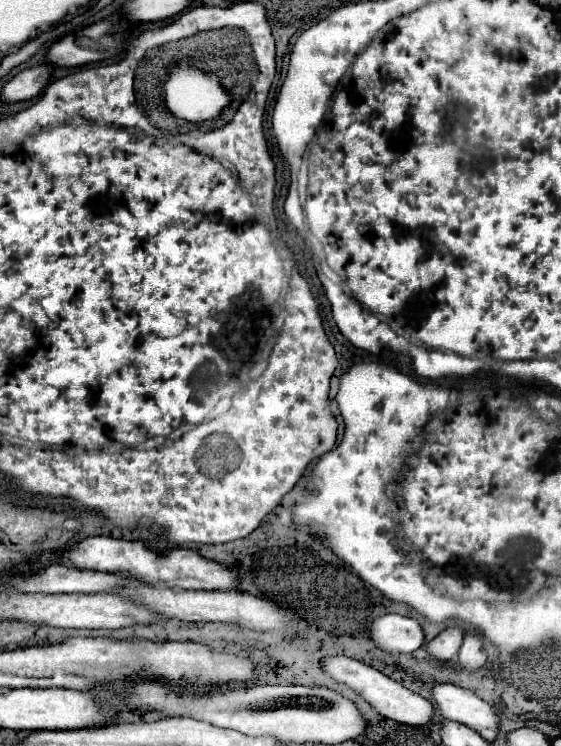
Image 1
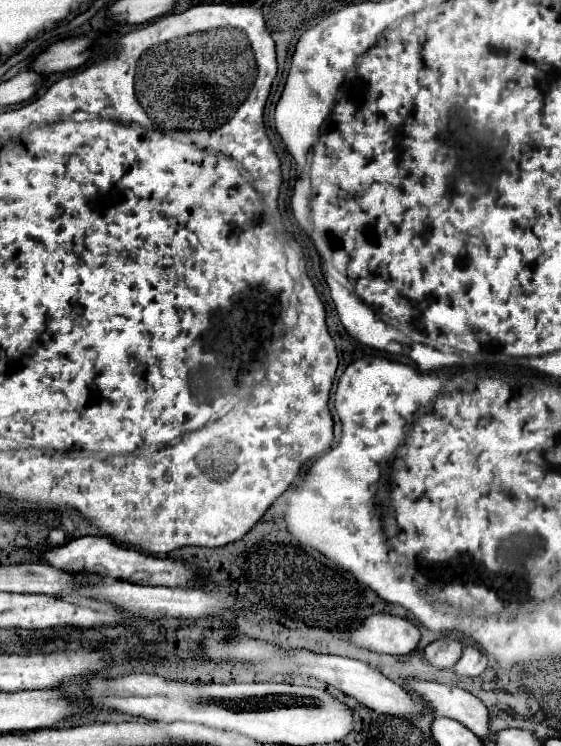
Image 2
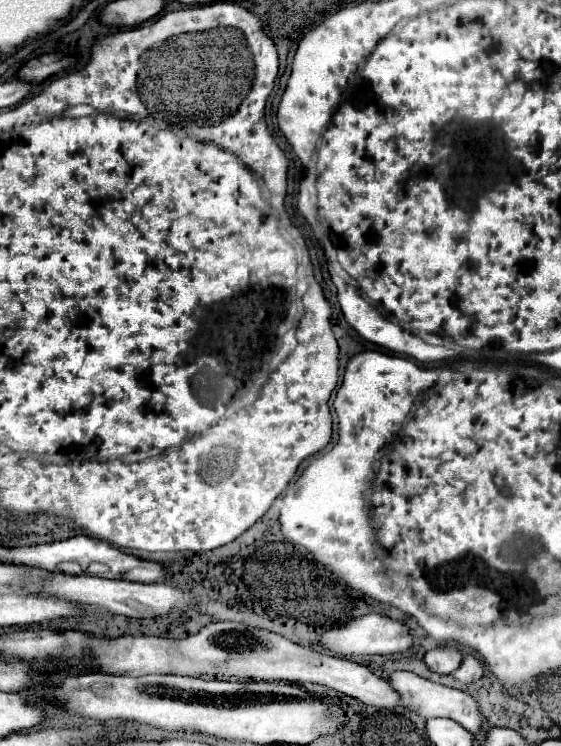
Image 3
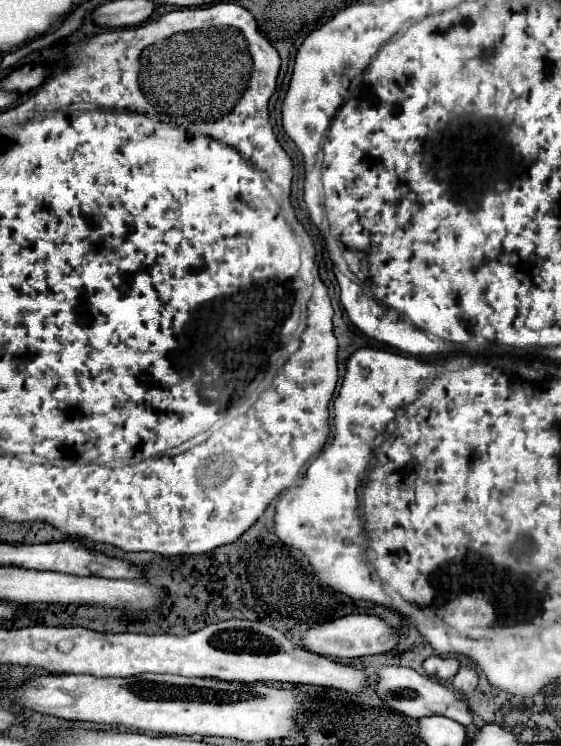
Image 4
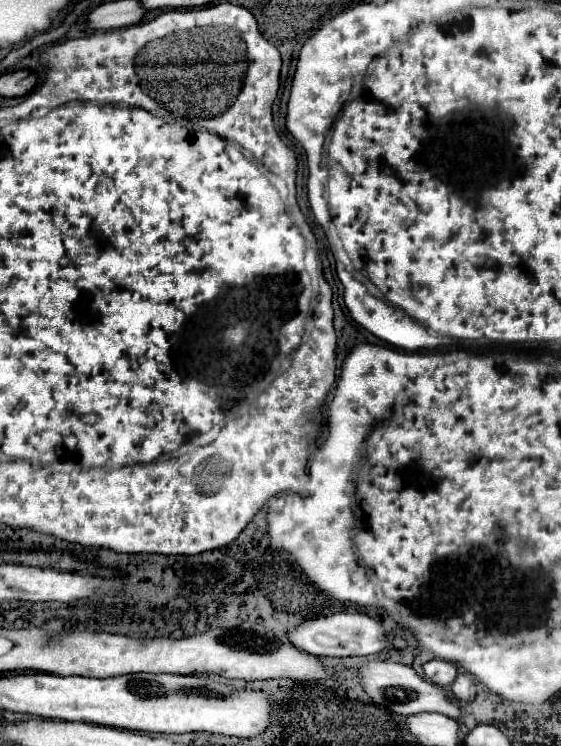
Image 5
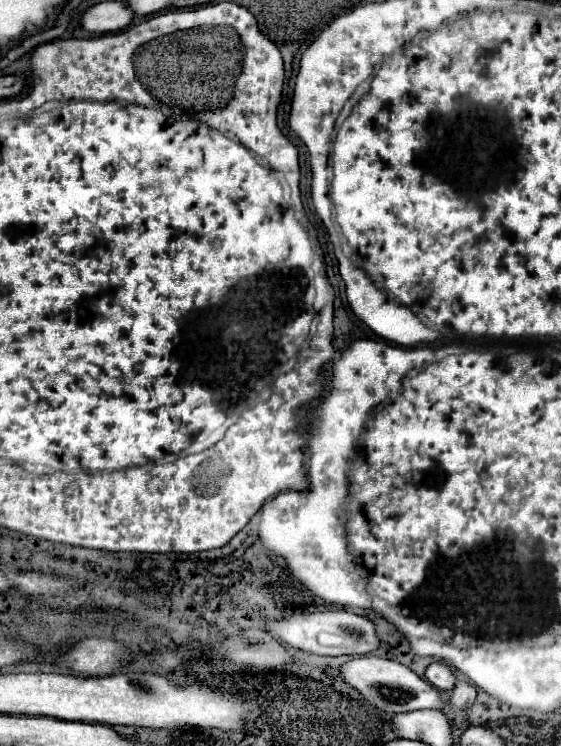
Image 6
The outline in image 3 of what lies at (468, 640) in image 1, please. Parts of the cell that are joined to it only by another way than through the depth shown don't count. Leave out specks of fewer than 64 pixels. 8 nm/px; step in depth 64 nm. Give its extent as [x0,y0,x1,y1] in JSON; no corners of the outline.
[452,654,484,684]

